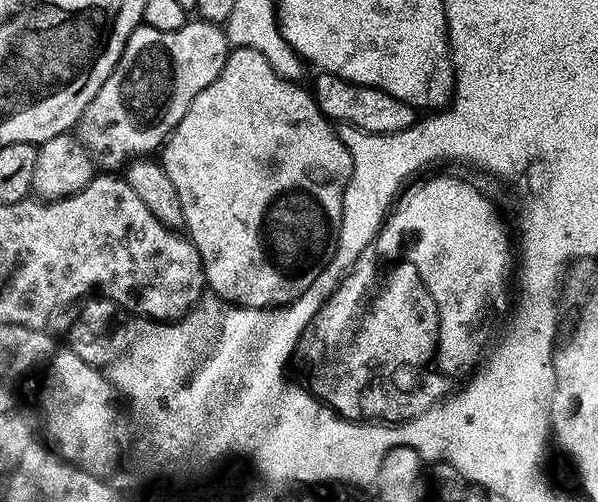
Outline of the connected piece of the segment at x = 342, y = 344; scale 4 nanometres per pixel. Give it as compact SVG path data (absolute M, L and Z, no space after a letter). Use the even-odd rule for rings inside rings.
M374 248L361 251L357 263L339 282L313 322L315 338L311 341L310 388L340 416L360 423L373 423L377 420L383 423L407 421L407 413L423 409L423 405L431 402L432 398L439 397L439 393L447 395L449 391L446 384L431 383L430 374L426 374L431 352L434 349L436 352L440 344L441 314L438 303L421 279L417 267L402 260L392 264L388 268L391 270L382 277L379 265L381 266L381 261Z

